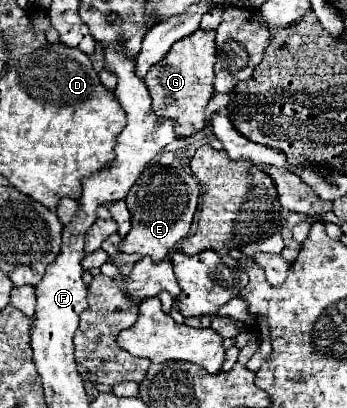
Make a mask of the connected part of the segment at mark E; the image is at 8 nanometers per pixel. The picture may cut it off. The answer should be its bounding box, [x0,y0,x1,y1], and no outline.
[119,165,199,263]

